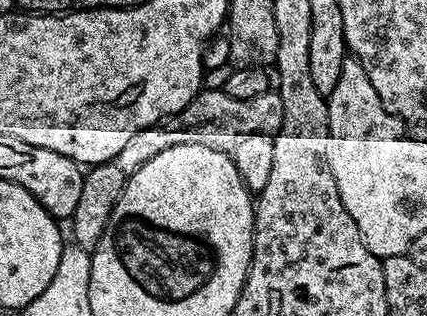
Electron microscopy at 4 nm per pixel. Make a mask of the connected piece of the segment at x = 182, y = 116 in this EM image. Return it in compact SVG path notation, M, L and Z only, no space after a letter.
M223 88L207 89L197 93L193 101L186 107L182 107L182 111L178 111L173 117L165 117L156 125L146 127L142 131L138 131L138 135L133 135L122 146L122 151L118 151L115 165L127 175L138 171L138 167L142 167L142 163L154 159L154 155L158 155L158 151L166 151L166 147L198 143L202 147L230 151L243 136L251 133L275 135L282 127L284 112L279 92L269 91L258 95L258 99L234 99L230 95L226 95Z

